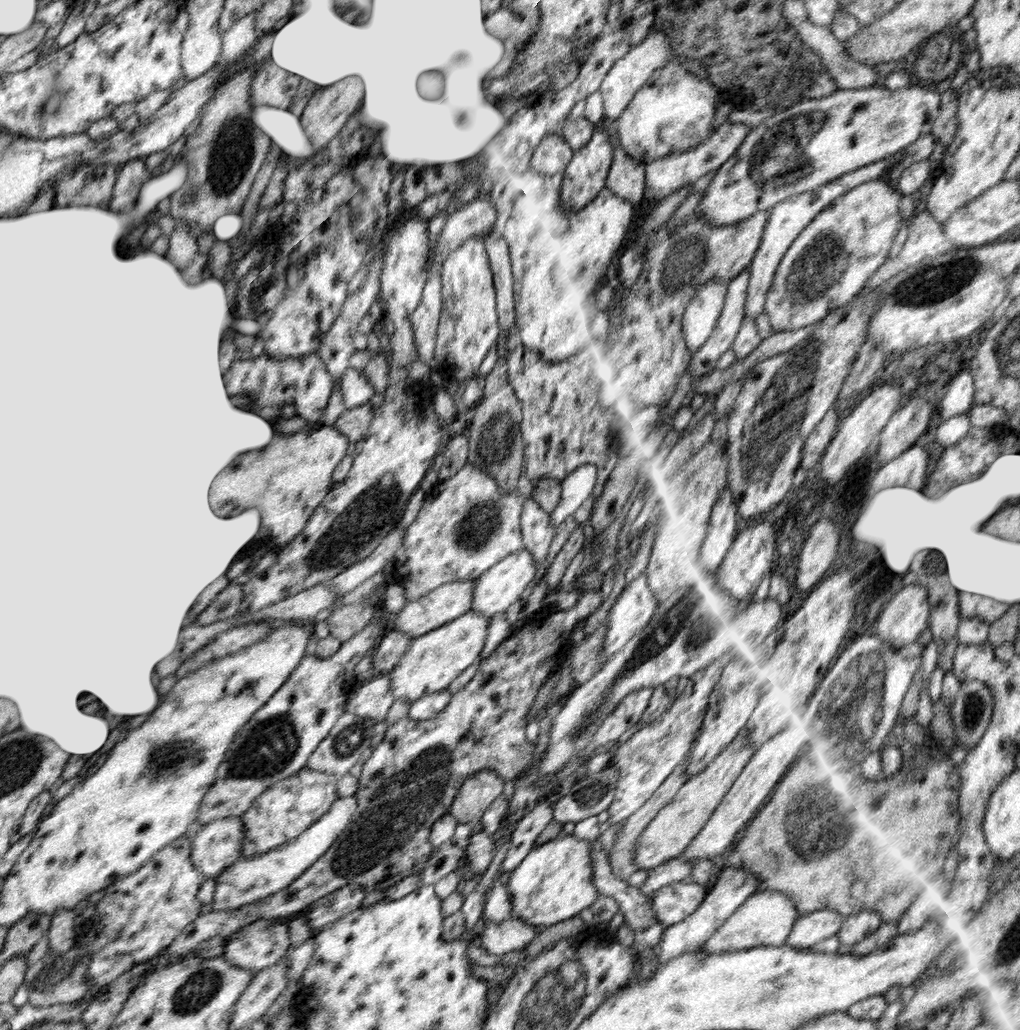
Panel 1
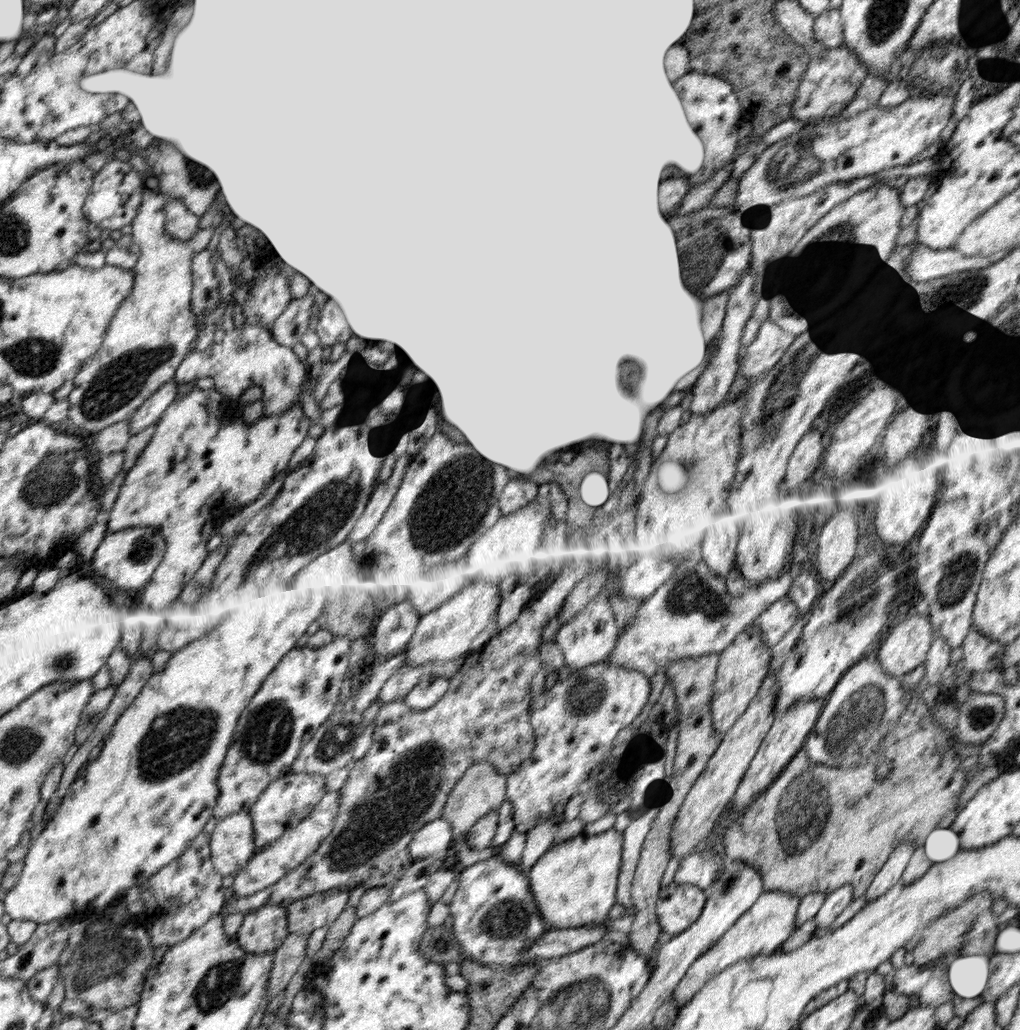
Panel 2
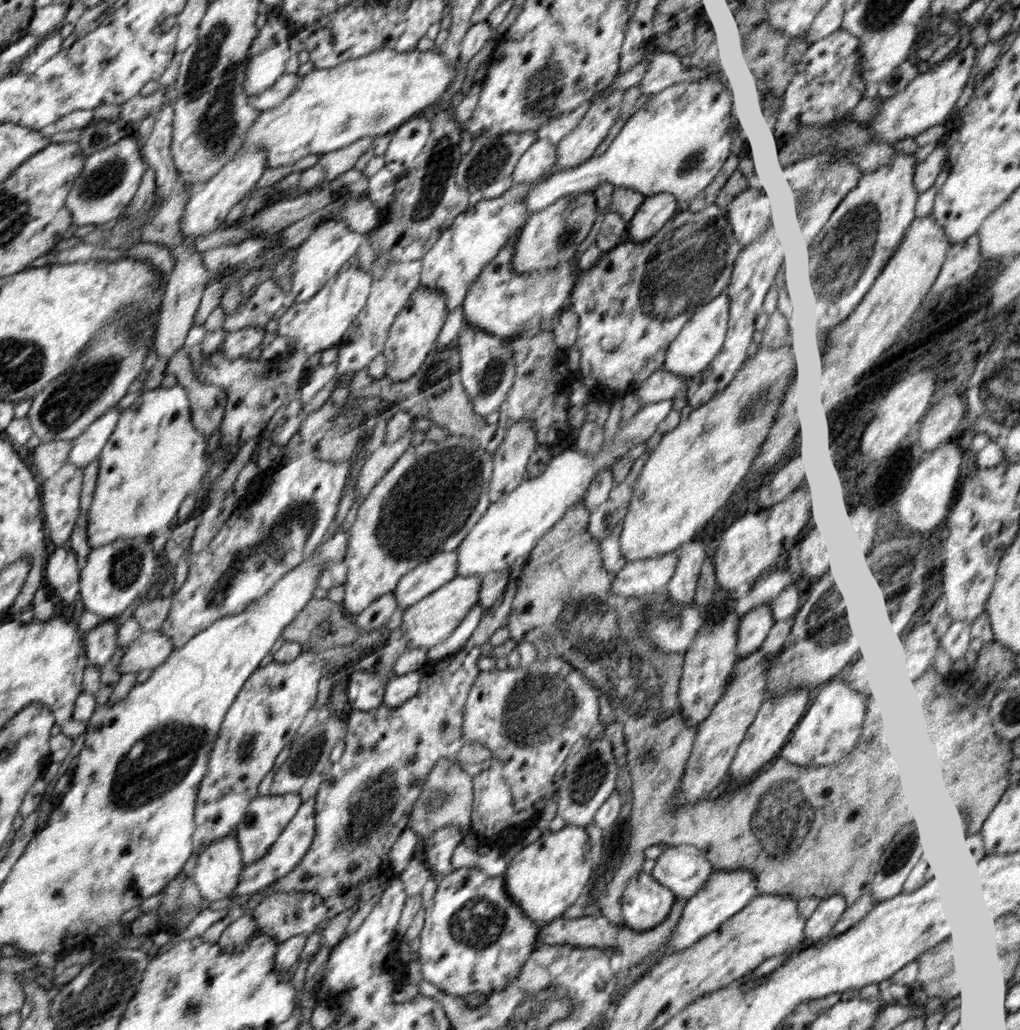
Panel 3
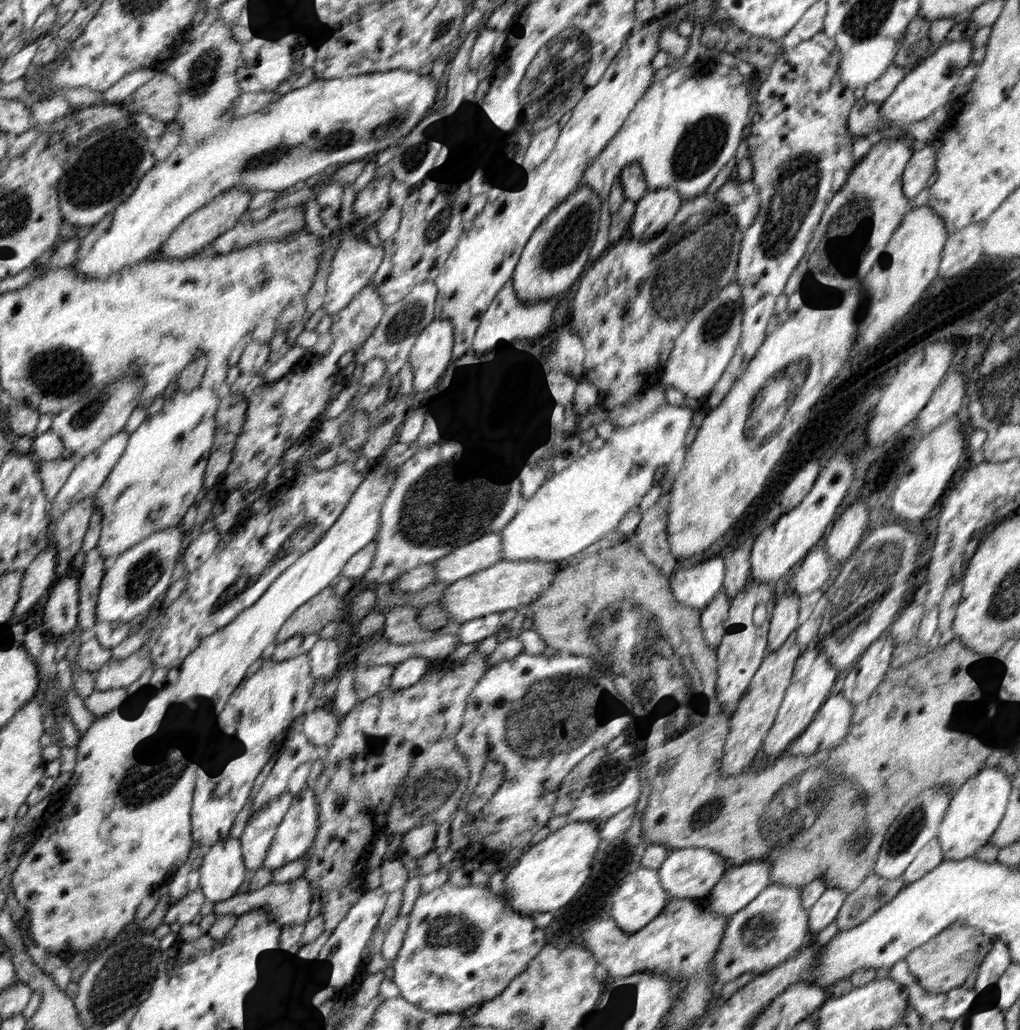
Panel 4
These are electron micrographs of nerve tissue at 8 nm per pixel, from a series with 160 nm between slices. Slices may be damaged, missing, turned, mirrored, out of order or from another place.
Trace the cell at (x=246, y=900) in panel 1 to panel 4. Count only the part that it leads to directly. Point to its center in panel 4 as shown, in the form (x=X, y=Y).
(x=298, y=828)

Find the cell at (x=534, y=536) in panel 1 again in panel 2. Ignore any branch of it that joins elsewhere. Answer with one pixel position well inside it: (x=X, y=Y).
(x=518, y=493)

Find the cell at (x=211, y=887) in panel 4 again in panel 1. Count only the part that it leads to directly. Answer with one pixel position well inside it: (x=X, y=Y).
(x=217, y=846)

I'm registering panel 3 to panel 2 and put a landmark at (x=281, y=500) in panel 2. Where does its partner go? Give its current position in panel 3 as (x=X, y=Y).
(x=252, y=508)

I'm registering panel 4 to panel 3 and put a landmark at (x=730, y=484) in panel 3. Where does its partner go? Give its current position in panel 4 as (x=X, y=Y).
(x=753, y=493)

